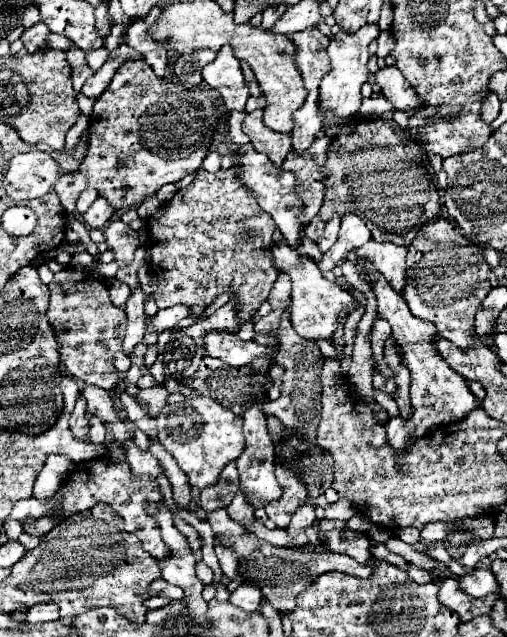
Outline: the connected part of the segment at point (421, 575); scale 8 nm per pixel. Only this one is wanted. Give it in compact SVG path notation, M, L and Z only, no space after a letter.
M410 565L408 575L414 582L417 582L418 584L427 584L432 582L429 572L413 565Z

